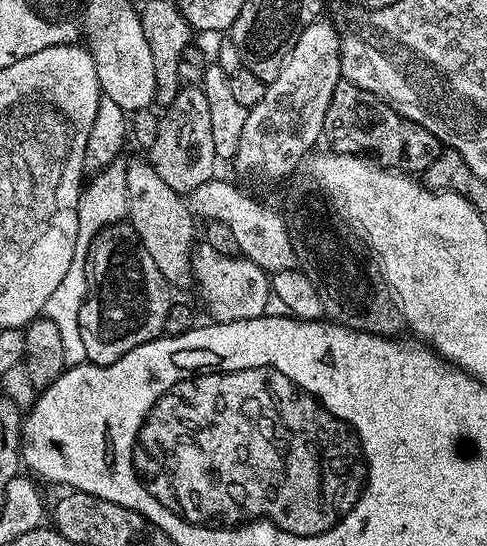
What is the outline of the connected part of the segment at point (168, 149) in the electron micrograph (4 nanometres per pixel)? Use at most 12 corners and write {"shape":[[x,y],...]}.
{"shape":[[209,99],[162,110],[149,163],[175,193],[216,176]]}

